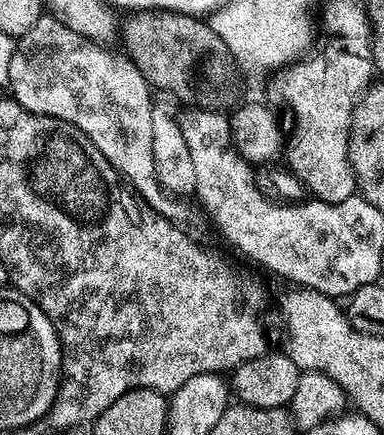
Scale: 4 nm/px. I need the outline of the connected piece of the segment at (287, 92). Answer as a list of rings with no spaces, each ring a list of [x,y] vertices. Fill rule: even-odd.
[[[304,60],[304,68],[298,68],[293,62],[276,77],[276,88],[285,106],[296,115],[300,123],[300,140],[308,147],[297,150],[296,157],[290,163],[291,171],[296,173],[315,199],[334,205],[346,202],[346,198],[358,192],[356,175],[348,157],[348,139],[352,129],[352,121],[348,119],[348,104],[358,102],[348,96],[348,92],[336,92],[336,88],[328,88],[328,72],[324,72],[320,64],[307,64]]]

